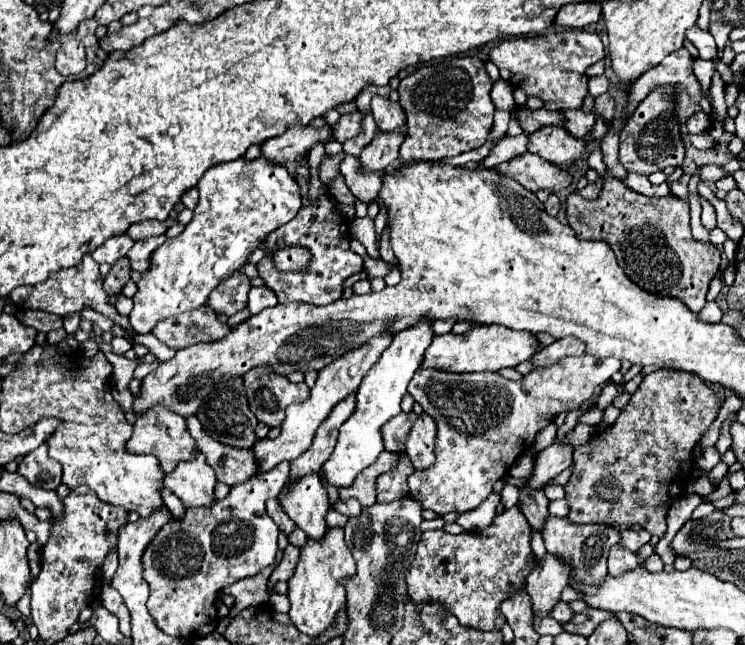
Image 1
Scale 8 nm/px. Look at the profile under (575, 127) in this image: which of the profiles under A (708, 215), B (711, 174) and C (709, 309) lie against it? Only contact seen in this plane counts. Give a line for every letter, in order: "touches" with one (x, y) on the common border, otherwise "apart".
A: apart
B: apart
C: apart

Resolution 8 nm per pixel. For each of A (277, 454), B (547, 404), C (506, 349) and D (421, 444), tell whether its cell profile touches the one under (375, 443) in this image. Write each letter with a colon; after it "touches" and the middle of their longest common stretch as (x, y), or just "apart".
A: touches (373, 363)
B: touches (411, 379)
C: touches (425, 351)
D: apart

